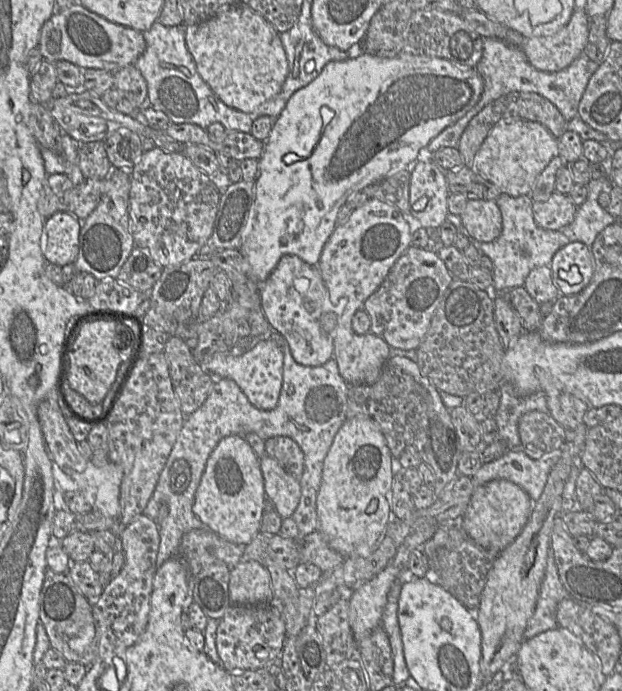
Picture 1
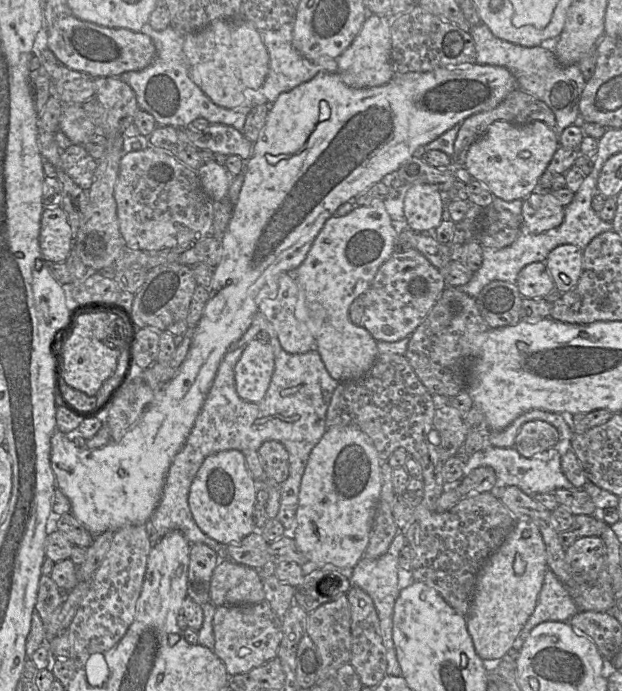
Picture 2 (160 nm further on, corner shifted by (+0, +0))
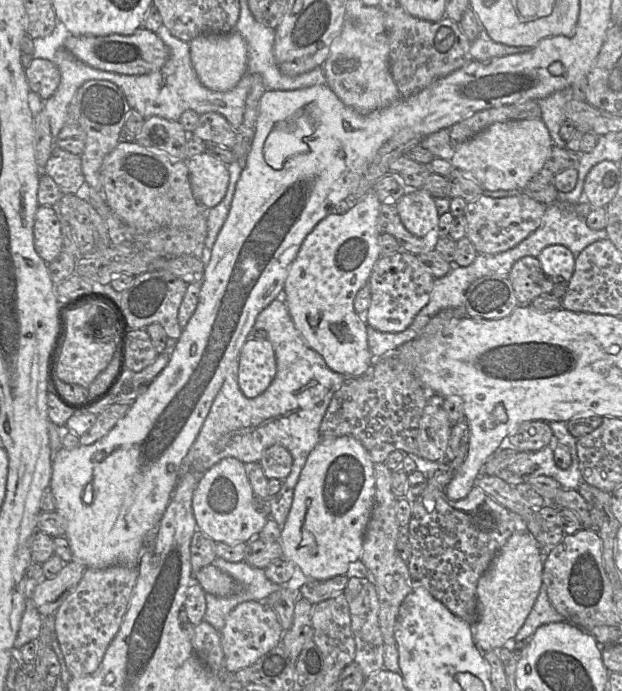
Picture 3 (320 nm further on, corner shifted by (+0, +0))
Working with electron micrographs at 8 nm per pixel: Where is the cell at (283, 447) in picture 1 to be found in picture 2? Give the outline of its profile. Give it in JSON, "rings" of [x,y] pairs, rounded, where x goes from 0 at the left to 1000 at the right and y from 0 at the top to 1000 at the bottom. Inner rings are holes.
{"rings":[[[432,637],[413,651],[424,689],[432,696],[455,699],[465,687],[465,657],[447,638]]]}

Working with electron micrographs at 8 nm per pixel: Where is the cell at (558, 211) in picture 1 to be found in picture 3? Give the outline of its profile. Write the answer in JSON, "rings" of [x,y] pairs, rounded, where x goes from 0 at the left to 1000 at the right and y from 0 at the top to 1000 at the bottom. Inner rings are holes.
{"rings":[[[839,279],[809,287],[793,287],[775,281],[751,292],[746,307],[749,342],[768,366],[799,368],[815,363],[867,329],[878,298]]]}

